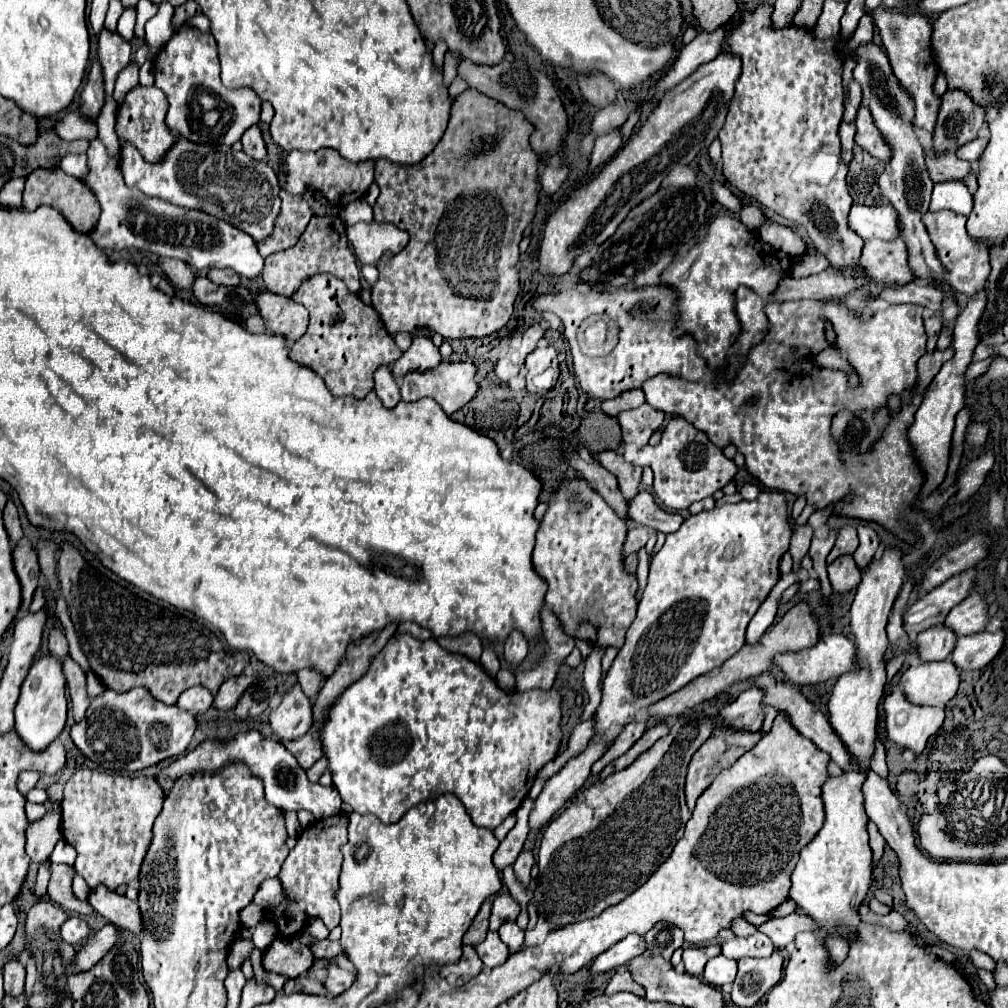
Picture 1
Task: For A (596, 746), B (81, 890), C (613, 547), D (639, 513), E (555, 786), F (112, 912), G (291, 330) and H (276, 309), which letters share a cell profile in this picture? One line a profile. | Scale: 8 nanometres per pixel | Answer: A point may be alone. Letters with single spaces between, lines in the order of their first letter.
A E
B
C
D
F
G H

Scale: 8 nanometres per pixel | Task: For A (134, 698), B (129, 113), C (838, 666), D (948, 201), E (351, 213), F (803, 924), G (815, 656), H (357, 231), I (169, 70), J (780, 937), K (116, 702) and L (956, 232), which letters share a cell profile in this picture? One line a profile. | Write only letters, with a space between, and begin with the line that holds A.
A K
B
C G
D
E
F J
H
I
L

